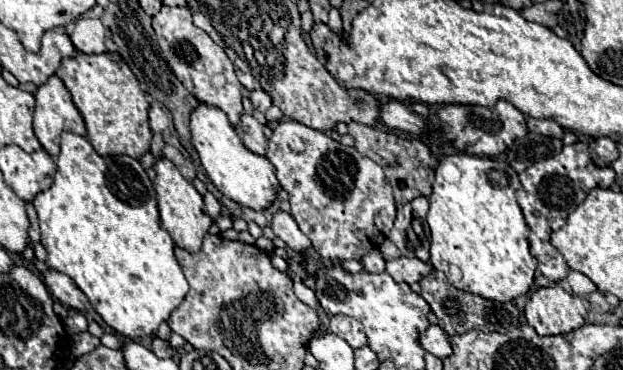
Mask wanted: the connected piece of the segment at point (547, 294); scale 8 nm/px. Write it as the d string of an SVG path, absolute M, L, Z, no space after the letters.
M541 287L529 297L525 317L539 335L563 335L585 325L587 309L581 297L561 287Z

